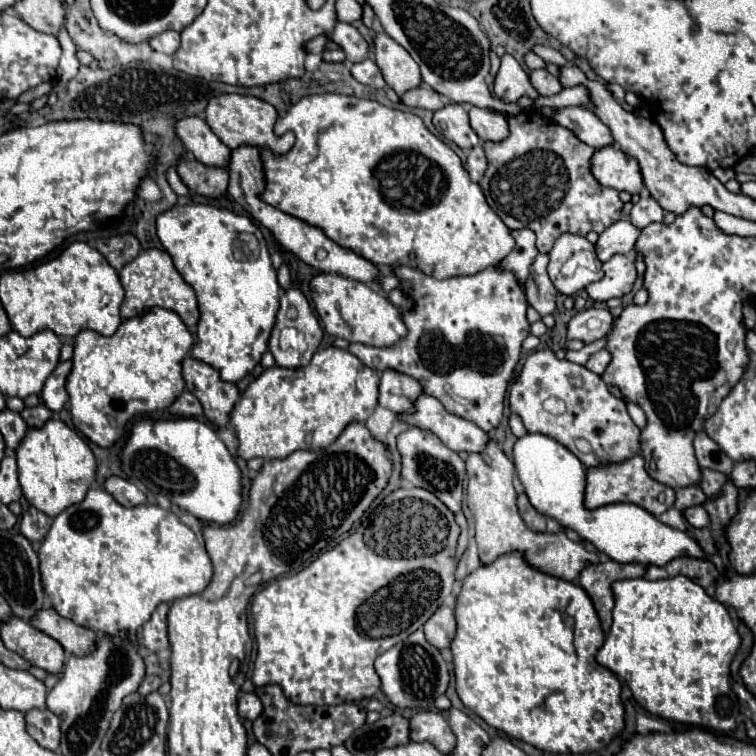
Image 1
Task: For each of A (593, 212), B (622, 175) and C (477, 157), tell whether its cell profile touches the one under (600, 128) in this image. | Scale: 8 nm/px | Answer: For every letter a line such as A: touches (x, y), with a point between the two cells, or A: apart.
A: touches (574, 134)
B: touches (605, 146)
C: apart

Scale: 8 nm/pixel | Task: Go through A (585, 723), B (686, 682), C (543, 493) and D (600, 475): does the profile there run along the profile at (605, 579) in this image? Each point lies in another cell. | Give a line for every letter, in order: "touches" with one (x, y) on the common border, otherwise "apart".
A: touches (592, 606)
B: touches (614, 597)
C: touches (627, 563)
D: apart

